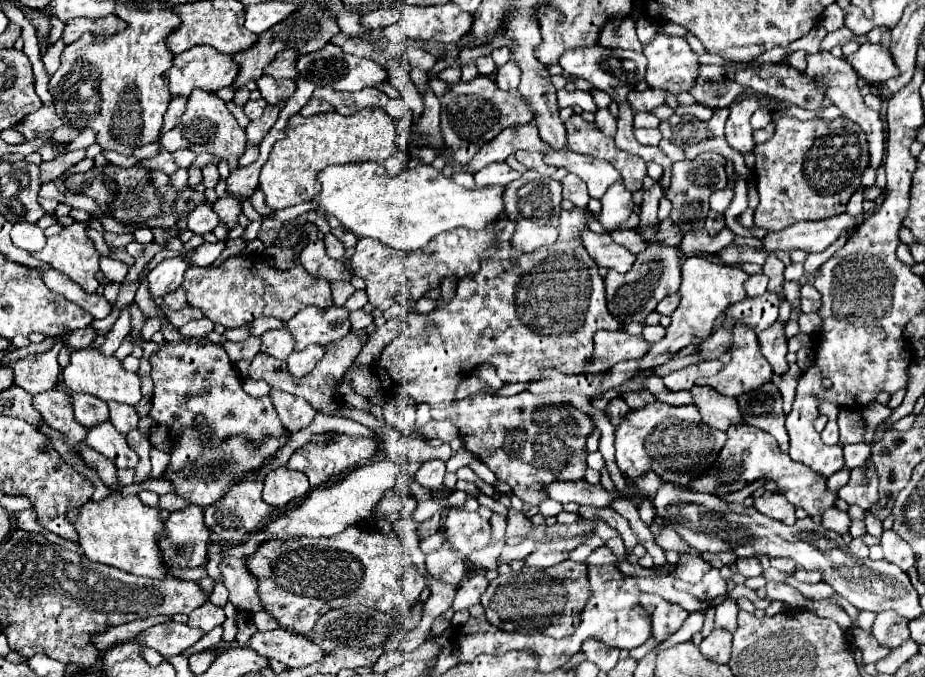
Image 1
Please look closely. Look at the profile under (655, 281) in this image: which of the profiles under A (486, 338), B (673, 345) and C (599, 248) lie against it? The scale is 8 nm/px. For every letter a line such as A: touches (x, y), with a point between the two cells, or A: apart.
A: touches (606, 304)
B: touches (680, 274)
C: touches (624, 272)

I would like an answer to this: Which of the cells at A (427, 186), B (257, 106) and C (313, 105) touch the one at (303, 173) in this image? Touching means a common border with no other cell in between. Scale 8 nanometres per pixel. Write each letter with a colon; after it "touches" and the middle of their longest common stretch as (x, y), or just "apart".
A: touches (355, 162)
B: apart
C: touches (316, 114)

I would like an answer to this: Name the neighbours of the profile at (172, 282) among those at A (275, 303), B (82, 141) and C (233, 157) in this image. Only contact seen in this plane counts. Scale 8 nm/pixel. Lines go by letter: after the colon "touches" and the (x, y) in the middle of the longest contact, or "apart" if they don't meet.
A: touches (183, 275)
B: apart
C: apart

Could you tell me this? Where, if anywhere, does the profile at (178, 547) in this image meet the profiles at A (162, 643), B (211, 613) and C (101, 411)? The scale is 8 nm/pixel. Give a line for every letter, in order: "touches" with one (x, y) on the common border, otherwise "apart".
A: apart
B: apart
C: apart

